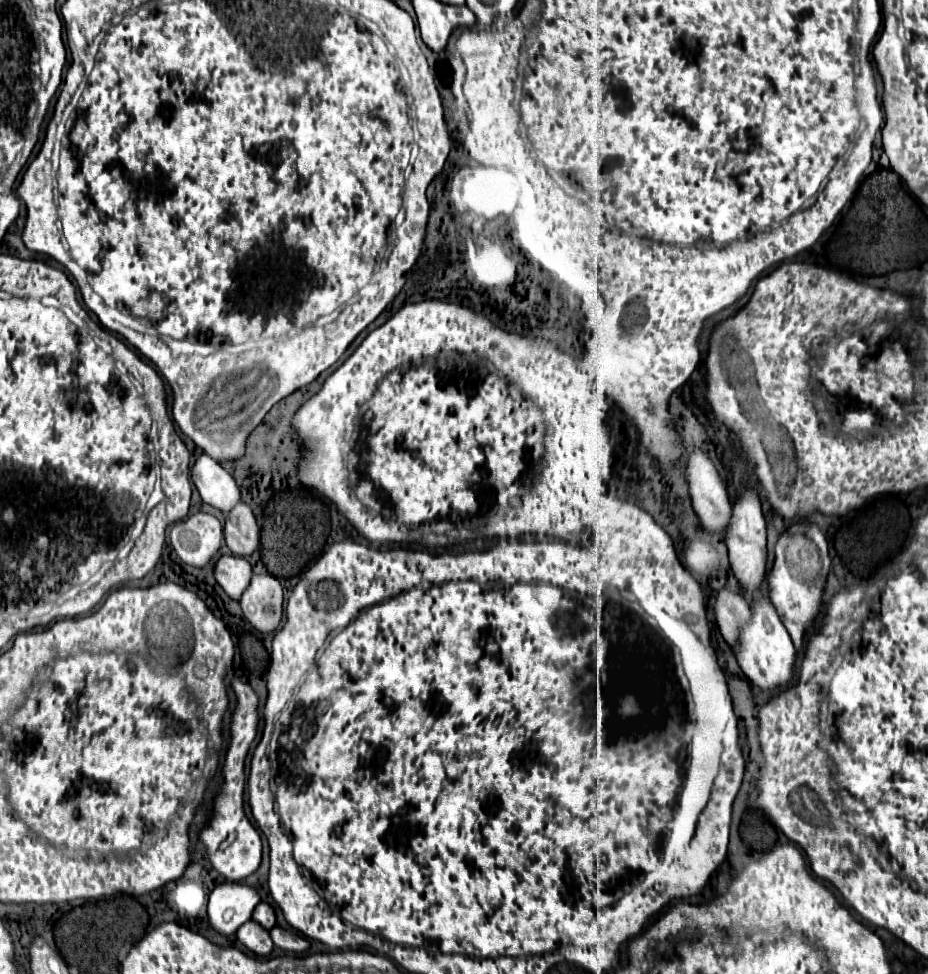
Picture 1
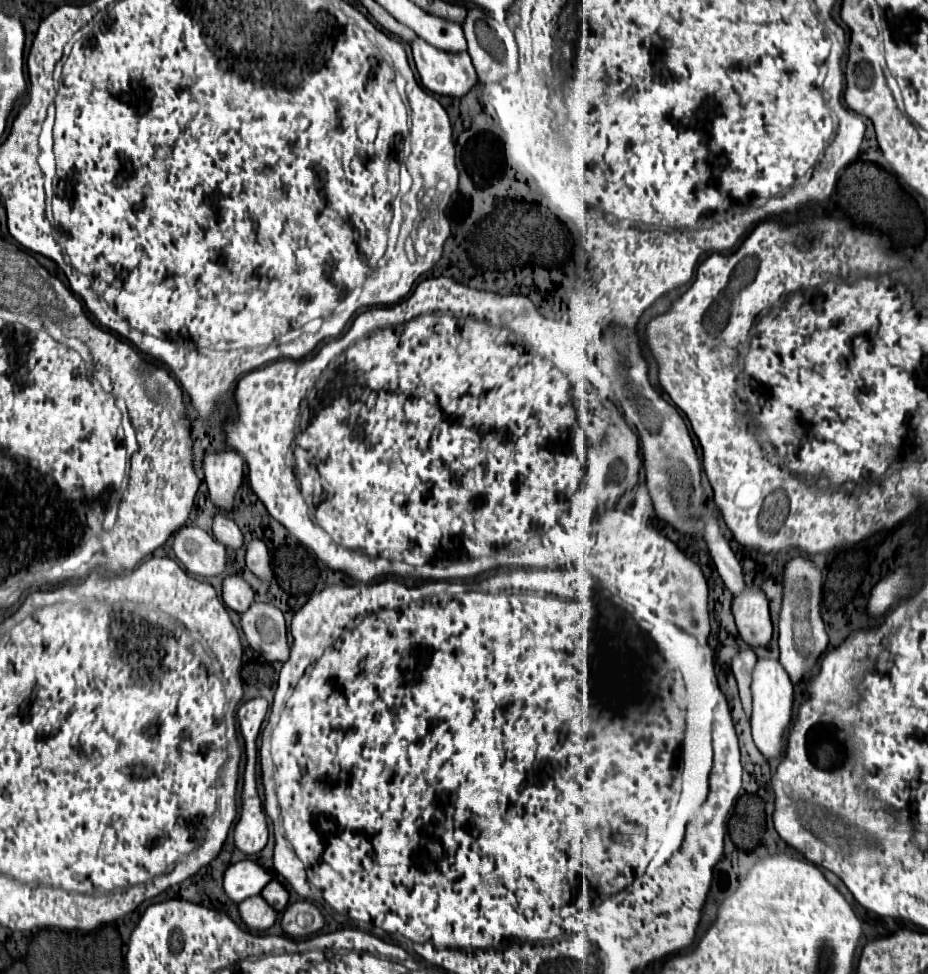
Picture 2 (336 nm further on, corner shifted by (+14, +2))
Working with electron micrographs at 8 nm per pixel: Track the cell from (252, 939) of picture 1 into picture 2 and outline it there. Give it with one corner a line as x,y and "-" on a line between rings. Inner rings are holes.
258,894
240,902
240,916
248,928
268,930
276,922
278,912

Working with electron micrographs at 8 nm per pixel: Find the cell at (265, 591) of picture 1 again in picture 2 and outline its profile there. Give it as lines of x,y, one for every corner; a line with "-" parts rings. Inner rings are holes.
254,602
252,608
240,616
240,622
250,646
268,662
286,662
290,658
284,614
276,606

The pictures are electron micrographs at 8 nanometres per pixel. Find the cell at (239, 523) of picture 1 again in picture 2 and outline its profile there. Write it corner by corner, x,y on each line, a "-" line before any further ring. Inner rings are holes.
252,540
248,544
248,548
246,548
246,566
256,578
260,578
264,582
272,582
274,572
270,568
270,552
268,552
268,548
262,540

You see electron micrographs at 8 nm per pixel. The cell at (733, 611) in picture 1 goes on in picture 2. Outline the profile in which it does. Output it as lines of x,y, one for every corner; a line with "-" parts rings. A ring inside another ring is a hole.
742,650
734,660
732,660
732,672
738,680
738,690
740,690
740,700
744,706
746,716
750,718
752,712
752,696
750,696
750,682
752,682
752,670
756,664
756,654
752,650

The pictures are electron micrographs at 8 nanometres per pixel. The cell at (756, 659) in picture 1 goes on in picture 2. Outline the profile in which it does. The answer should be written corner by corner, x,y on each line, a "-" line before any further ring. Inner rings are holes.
758,660
752,676
752,698
754,698
754,710
752,710
752,738
758,750
770,760
780,758
784,736
788,732
790,720
792,720
792,708
794,708
794,688
792,682
782,668
778,660

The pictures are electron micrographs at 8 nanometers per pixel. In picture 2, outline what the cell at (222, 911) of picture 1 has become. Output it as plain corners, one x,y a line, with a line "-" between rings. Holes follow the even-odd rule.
240,860
232,864
224,874
224,890
234,900
240,902
246,896
256,896
262,888
272,880
270,872
266,872
254,860

